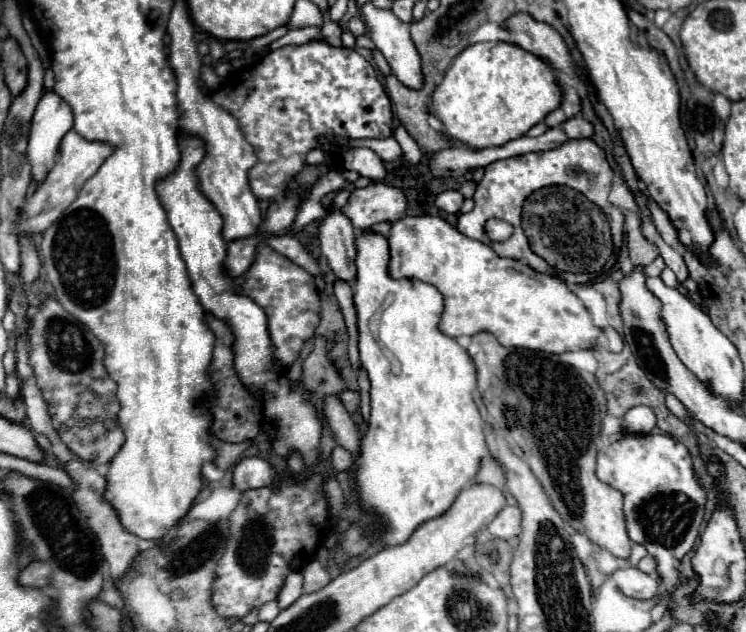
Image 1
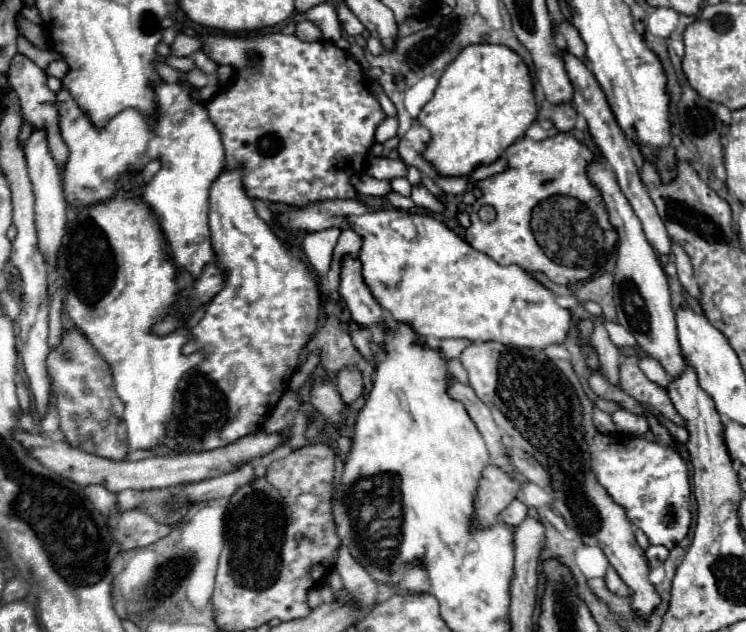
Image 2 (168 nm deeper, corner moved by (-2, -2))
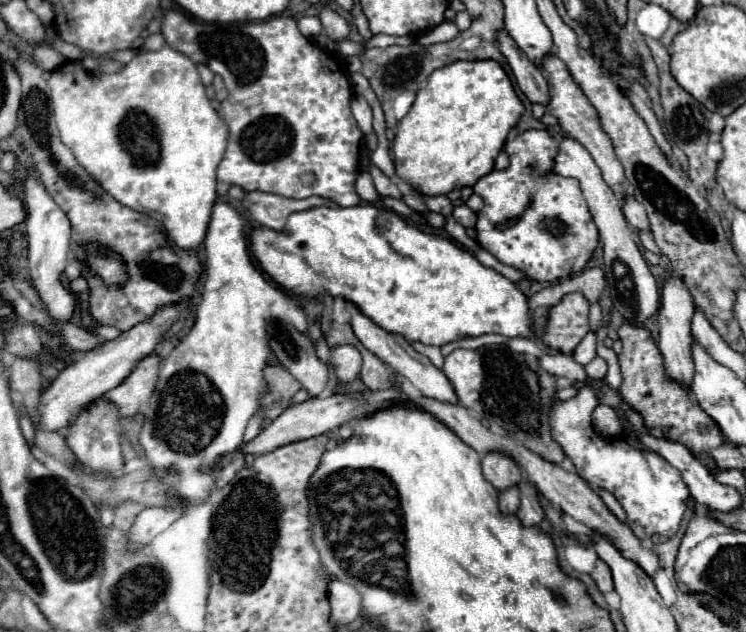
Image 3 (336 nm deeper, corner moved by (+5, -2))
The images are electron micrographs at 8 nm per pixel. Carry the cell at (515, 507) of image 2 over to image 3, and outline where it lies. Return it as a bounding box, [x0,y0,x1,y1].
[499,486,521,516]

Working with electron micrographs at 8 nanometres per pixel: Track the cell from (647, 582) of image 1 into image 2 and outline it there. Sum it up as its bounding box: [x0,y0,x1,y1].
[604,566,630,596]

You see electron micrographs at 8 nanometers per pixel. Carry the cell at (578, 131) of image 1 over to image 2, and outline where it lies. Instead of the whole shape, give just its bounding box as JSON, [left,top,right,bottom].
[552,102,576,132]

